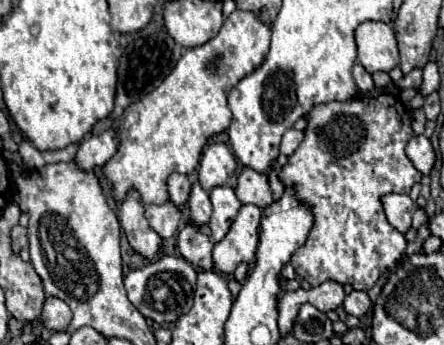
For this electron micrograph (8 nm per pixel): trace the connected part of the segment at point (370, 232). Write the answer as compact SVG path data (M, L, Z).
M380 93L374 97L360 95L350 101L336 101L316 105L308 113L308 127L304 129L306 137L300 147L290 155L288 163L280 169L282 183L296 183L300 187L300 199L312 207L316 215L316 223L308 235L308 243L296 251L292 257L292 265L300 277L304 277L312 287L324 281L336 281L340 285L350 283L354 289L370 291L378 277L396 265L406 251L406 241L400 231L396 231L382 209L380 195L386 193L410 193L412 185L422 179L420 171L406 157L404 147L408 139L414 135L410 127L410 113L404 103L388 93Z

